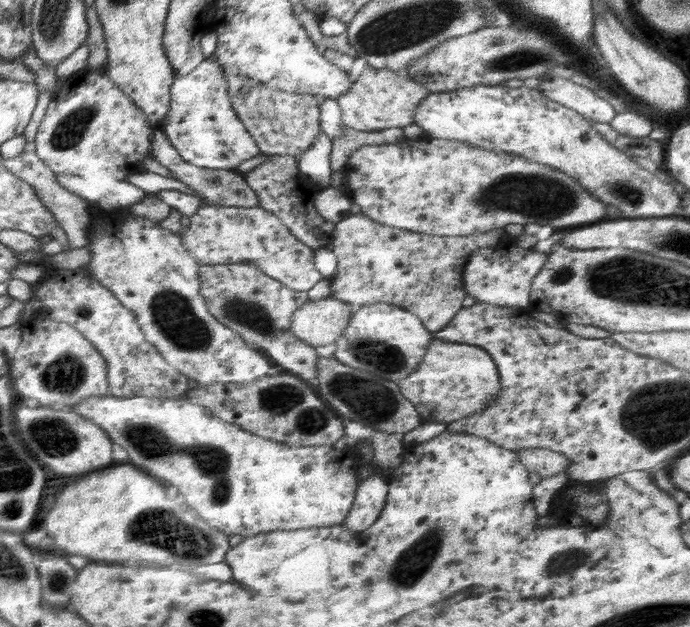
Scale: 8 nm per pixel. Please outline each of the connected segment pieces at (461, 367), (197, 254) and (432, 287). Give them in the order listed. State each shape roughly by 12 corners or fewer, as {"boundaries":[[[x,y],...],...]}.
{"boundaries":[[[439,338],[398,384],[422,423],[462,420],[501,391],[486,351]],[[202,204],[180,235],[200,265],[252,263],[291,290],[315,250],[262,207]],[[353,212],[334,225],[333,297],[441,331],[469,254],[503,229],[436,236]]]}

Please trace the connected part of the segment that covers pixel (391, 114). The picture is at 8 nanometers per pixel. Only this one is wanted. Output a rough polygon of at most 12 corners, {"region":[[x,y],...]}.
{"region":[[367,67],[335,98],[343,124],[370,132],[413,123],[432,92]]}

